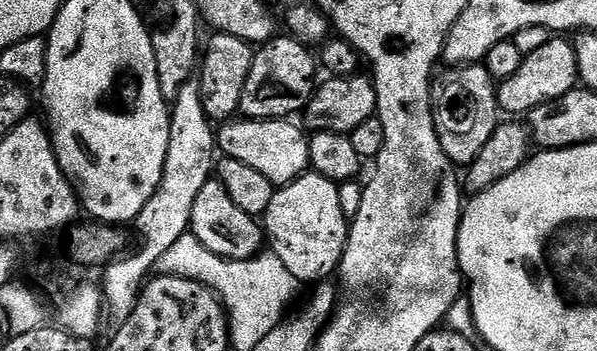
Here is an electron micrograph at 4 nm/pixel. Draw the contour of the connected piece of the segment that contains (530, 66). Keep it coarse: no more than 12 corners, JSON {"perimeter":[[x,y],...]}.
{"perimeter":[[553,37],[498,84],[499,110],[526,116],[576,90],[574,42]]}

